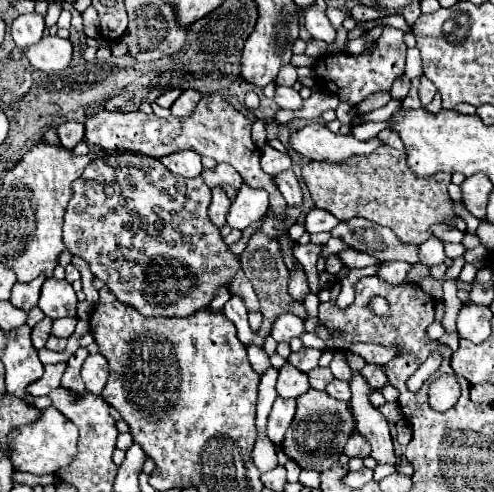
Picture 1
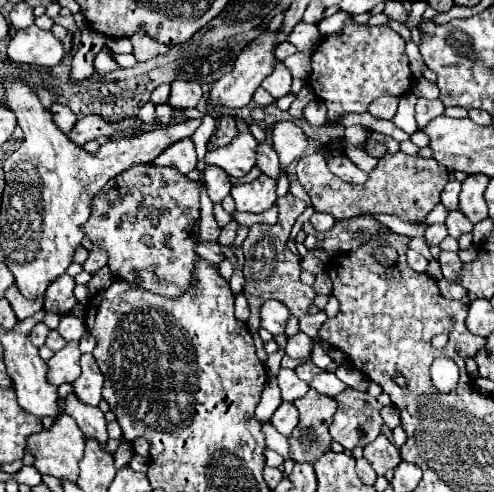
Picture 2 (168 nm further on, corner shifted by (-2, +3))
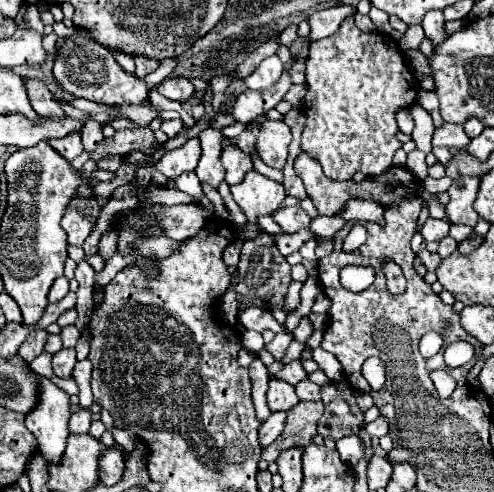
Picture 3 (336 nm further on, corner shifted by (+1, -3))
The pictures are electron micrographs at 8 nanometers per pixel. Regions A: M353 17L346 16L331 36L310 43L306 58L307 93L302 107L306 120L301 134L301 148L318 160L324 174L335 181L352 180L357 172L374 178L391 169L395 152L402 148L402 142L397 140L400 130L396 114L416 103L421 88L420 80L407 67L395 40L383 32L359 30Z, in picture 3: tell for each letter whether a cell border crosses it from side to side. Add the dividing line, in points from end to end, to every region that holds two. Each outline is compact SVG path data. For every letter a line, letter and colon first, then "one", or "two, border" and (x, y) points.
A: one

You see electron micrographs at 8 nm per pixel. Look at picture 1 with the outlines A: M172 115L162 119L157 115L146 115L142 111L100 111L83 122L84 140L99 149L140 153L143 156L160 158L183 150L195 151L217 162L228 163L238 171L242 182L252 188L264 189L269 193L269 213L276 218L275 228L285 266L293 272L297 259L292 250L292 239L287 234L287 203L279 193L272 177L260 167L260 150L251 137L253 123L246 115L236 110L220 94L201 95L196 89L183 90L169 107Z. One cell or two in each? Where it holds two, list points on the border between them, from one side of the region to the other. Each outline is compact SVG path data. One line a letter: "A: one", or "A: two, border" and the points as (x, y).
A: two, border (203, 96), (186, 116), (172, 115)

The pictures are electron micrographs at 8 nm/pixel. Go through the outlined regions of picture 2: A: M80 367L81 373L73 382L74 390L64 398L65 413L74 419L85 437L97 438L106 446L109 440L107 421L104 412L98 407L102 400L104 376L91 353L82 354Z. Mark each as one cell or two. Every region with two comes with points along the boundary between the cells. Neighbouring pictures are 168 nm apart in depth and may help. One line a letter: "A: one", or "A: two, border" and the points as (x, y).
A: two, border (74, 389), (82, 401), (97, 406)

